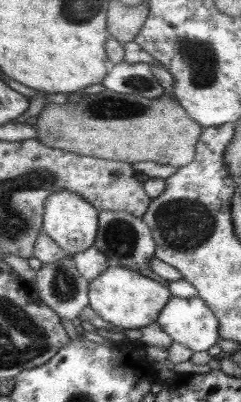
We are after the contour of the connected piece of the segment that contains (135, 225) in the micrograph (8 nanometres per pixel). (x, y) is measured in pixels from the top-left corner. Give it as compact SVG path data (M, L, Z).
M100 211L97 226L93 245L107 256L110 267L120 265L135 271L147 268L147 260L154 256L155 245L141 217L133 217L124 211Z

